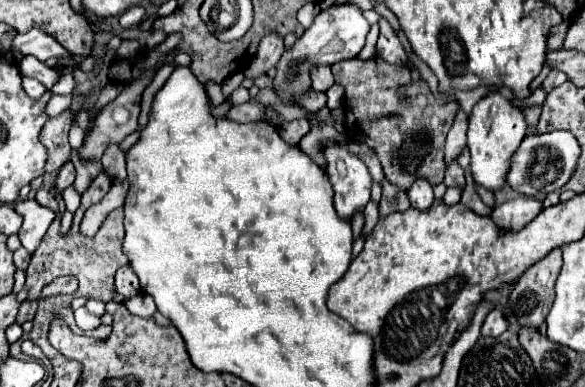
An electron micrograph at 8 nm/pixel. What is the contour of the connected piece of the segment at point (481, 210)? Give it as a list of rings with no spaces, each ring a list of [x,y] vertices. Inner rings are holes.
[[[466,168],[466,188],[464,188],[464,194],[462,194],[462,204],[466,204],[470,210],[474,210],[476,214],[480,216],[488,216],[492,210],[480,200],[480,196],[476,194],[476,182],[472,178],[472,172],[470,168]]]

